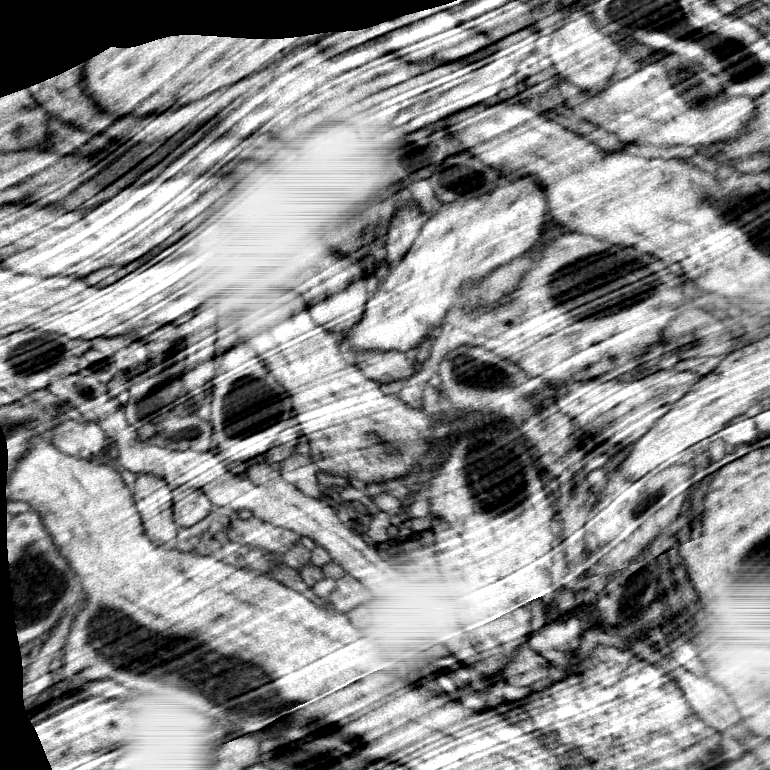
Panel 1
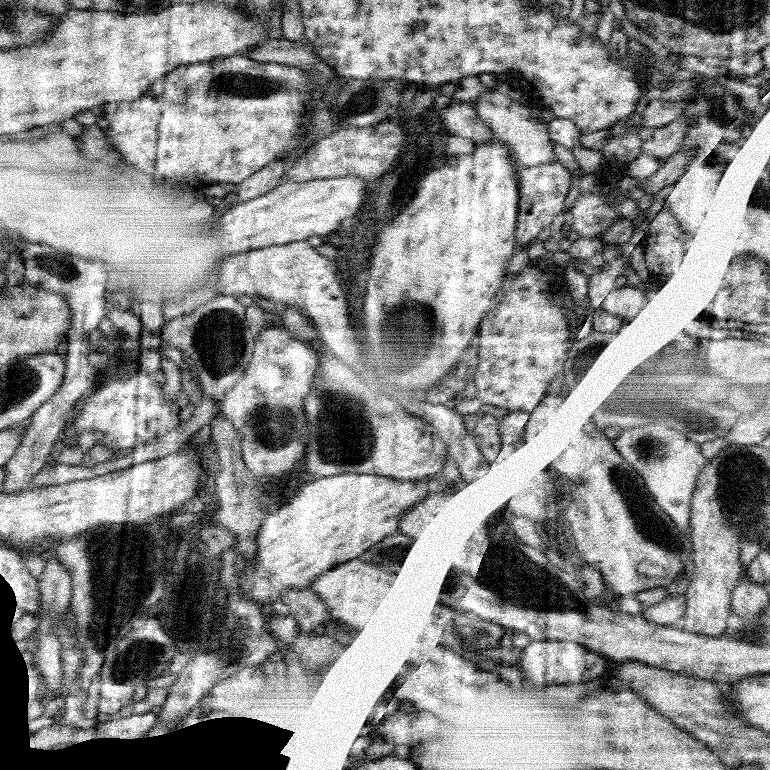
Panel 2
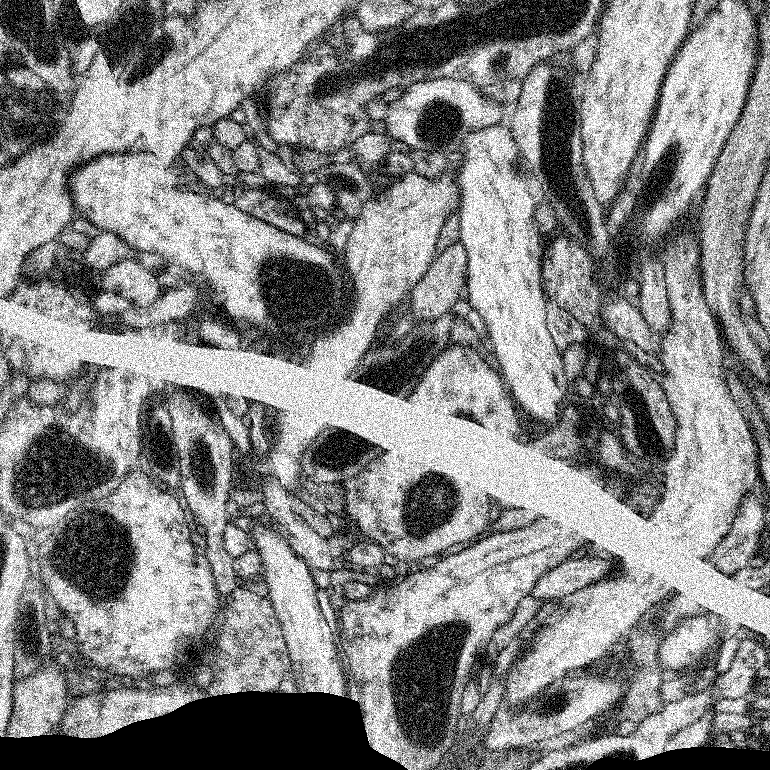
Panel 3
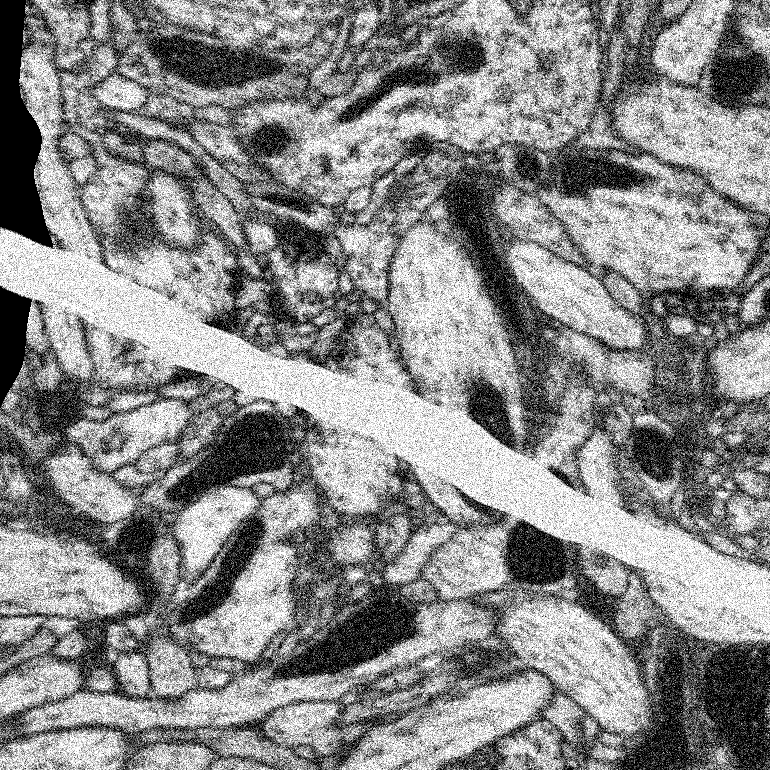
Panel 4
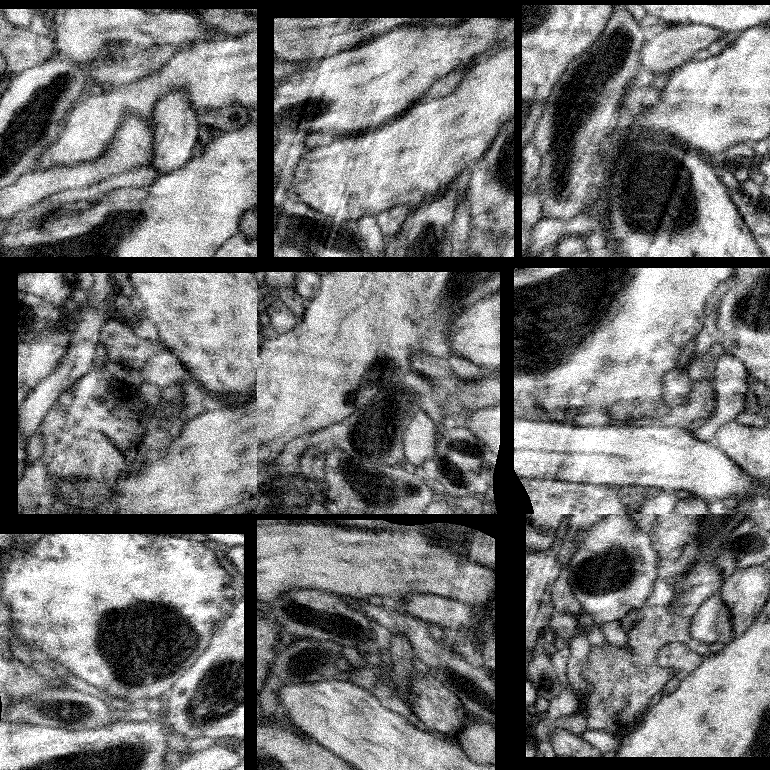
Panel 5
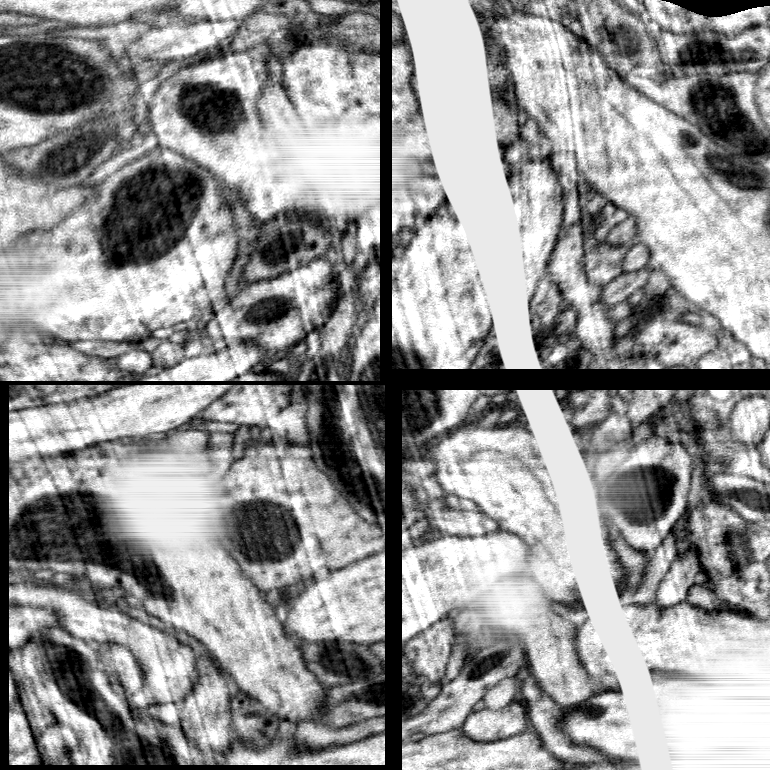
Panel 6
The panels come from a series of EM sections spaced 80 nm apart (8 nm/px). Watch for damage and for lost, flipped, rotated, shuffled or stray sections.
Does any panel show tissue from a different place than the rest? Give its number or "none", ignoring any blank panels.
none

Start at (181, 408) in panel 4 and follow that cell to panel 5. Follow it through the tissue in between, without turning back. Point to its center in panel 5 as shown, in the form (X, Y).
(710, 624)

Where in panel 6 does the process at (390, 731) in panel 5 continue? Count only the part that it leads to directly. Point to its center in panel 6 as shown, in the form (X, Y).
(373, 600)

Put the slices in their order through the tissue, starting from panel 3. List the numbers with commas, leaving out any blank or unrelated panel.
3, 5, 6, 1, 2, 4

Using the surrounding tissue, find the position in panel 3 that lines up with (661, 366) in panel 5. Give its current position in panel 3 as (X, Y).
(381, 601)

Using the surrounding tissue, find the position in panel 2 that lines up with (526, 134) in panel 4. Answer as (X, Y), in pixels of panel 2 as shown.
(383, 61)

